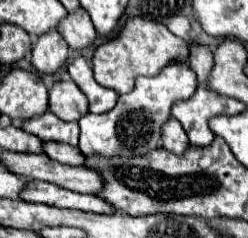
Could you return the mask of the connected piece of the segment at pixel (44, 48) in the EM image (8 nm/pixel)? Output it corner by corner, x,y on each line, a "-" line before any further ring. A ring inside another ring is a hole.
50,31
40,35
32,47
32,65
38,73
56,73
68,59
68,45
58,35
58,31

